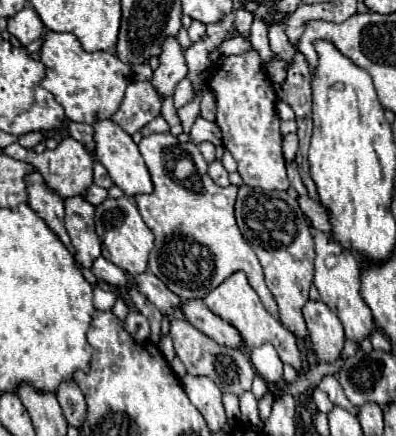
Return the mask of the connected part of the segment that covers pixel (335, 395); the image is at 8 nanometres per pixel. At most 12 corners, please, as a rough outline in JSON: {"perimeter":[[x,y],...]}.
{"perimeter":[[324,376],[318,384],[328,398],[346,408],[358,414],[358,408],[348,402],[344,390],[336,376]]}

